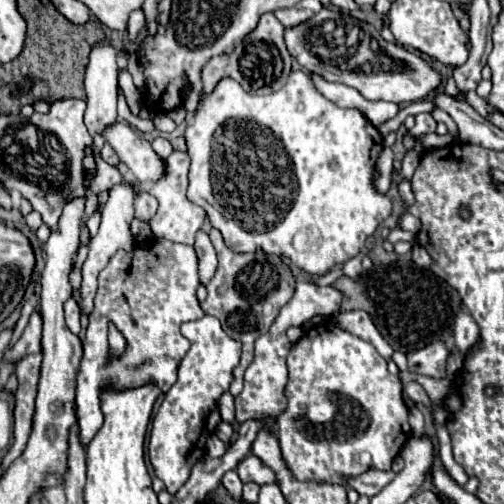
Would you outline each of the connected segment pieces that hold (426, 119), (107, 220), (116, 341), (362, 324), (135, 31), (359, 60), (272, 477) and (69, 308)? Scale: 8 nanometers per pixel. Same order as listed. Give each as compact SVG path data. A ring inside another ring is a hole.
M418 114L416 116L416 126L410 130L410 134L426 134L436 130L436 120L430 114Z
M124 180L124 182L118 182L116 186L112 186L110 198L108 198L106 206L102 208L100 230L98 230L98 234L92 238L88 258L86 258L84 266L82 266L82 288L80 288L80 292L82 292L82 308L84 308L84 312L88 312L88 314L90 314L92 306L94 306L92 300L94 300L94 294L96 294L96 288L98 288L98 280L96 280L96 278L98 278L100 270L108 264L108 260L116 254L116 250L120 250L120 248L130 250L130 246L132 246L130 222L134 220L134 206L132 206L132 202L134 202L134 184L136 184L136 180L132 180L132 182L126 182L126 180Z
M110 326L110 336L108 336L108 340L110 340L110 350L112 350L114 354L120 354L120 352L124 350L124 346L126 346L122 334L118 334L118 330L114 330L114 326Z
M356 310L356 312L340 312L334 316L334 322L338 326L342 326L344 330L360 336L362 340L370 342L378 352L380 356L384 356L386 360L392 358L392 346L382 338L382 334L376 330L370 314L366 314L364 310Z
M134 10L134 14L130 14L130 22L128 22L128 42L134 44L140 36L144 28L144 14L142 10Z
M322 8L314 18L298 24L298 26L292 26L292 28L286 28L284 30L284 40L286 40L286 46L288 46L288 52L292 54L292 58L298 60L298 64L308 70L308 72L314 72L318 76L322 76L324 80L328 82L340 82L340 84L346 84L346 86L352 86L356 88L366 100L386 100L386 102L412 102L412 100L422 100L426 94L430 94L436 86L440 86L442 82L442 76L430 66L428 60L424 60L422 56L414 54L412 50L406 50L404 46L398 46L398 44L392 44L392 42L386 42L380 32L370 26L368 22L360 22L356 18L350 18L350 16L342 16L340 12L332 12L332 10L326 10ZM370 40L376 40L376 52L372 52L370 48Z
M254 454L246 456L246 458L238 464L236 472L238 472L238 476L240 476L242 482L256 482L256 484L260 484L260 486L264 486L264 484L278 484L274 470L268 468L268 466L266 466L260 458L256 458Z
M70 298L70 300L64 304L64 310L66 310L66 326L70 328L70 332L80 334L80 330L82 330L82 324L80 324L80 308L78 308L78 304L74 302L74 298Z

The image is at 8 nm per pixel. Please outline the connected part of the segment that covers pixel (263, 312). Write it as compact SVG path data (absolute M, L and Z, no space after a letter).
M214 228L210 230L210 240L218 254L218 268L214 278L206 284L208 296L204 302L200 302L200 308L206 314L216 316L230 338L236 338L242 342L242 360L234 368L234 382L230 384L230 394L236 398L242 392L244 372L254 360L254 340L262 334L262 328L266 330L274 324L280 308L286 302L290 302L290 298L296 292L296 280L288 264L284 264L280 256L274 256L274 254L270 256L262 250L252 254L236 254L226 248L222 234Z

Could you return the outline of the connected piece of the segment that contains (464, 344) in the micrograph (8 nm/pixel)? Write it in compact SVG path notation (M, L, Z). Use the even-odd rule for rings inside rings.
M462 310L462 314L458 314L458 318L456 318L454 340L456 340L456 348L462 352L462 356L468 356L468 352L480 342L478 324L466 310Z

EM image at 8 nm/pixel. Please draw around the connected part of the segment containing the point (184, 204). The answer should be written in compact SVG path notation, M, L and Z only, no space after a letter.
M172 152L166 158L166 176L162 180L158 180L150 190L150 194L158 200L158 212L150 220L150 228L152 228L152 234L156 234L156 236L162 236L170 242L182 242L186 246L192 246L196 232L204 224L206 212L200 206L194 206L186 198L188 168L190 168L190 158L186 152Z

